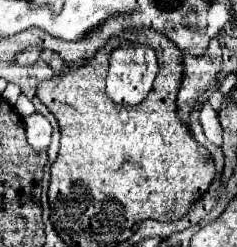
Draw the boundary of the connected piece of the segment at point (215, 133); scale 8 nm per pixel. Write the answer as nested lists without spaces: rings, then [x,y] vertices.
[[[205,100],[205,102],[201,104],[199,120],[201,120],[201,126],[203,126],[205,136],[209,138],[209,142],[221,146],[221,122],[219,122],[217,112],[211,108],[211,102],[209,102],[209,100]]]

